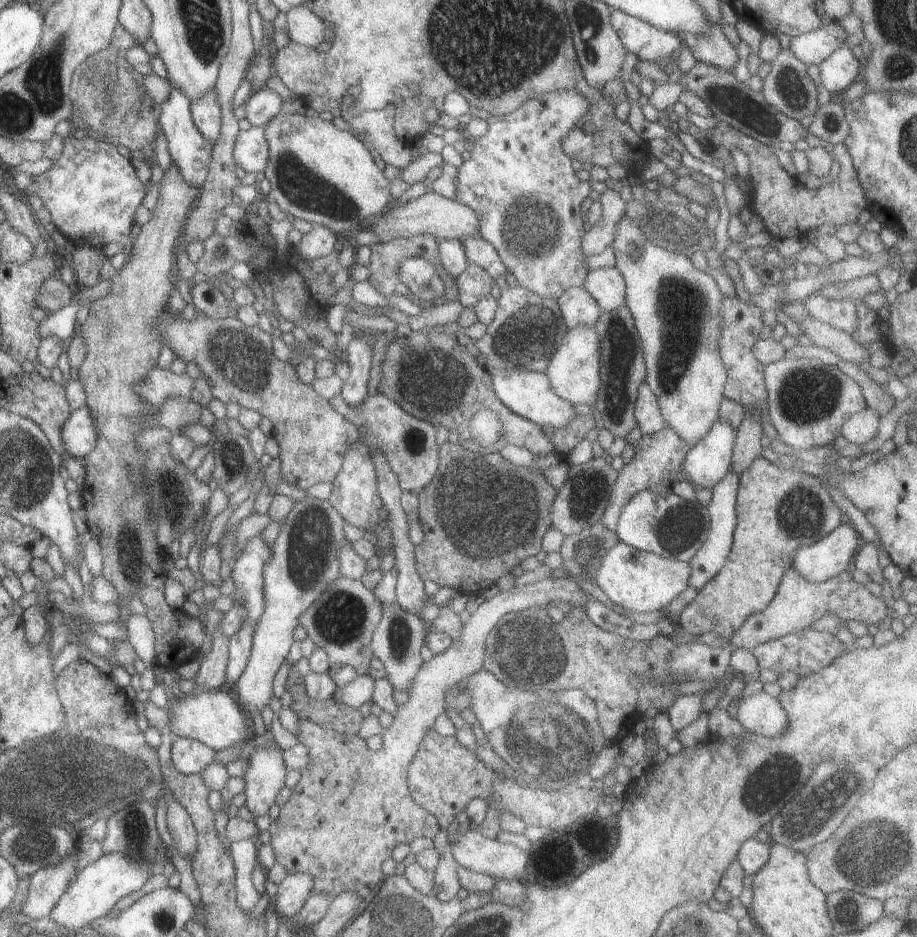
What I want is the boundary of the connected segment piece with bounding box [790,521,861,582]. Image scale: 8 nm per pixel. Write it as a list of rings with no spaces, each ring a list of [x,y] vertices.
[[[848,522],[839,523],[817,542],[795,551],[791,566],[803,580],[823,582],[851,568],[860,537]]]

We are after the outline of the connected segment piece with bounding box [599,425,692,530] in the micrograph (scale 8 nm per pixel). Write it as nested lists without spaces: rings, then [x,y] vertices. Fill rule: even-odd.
[[[665,425],[659,432],[653,432],[652,435],[642,434],[635,443],[633,458],[618,470],[617,478],[609,492],[607,504],[599,520],[601,526],[607,530],[614,530],[621,509],[636,492],[643,489],[661,494],[668,492],[671,485],[668,479],[669,474],[681,470],[683,458],[691,447],[692,444],[683,442],[671,428],[667,428]]]

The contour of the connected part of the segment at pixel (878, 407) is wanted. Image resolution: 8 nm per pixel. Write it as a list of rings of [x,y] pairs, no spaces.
[[[840,360],[836,365],[841,372],[857,383],[867,407],[874,410],[879,416],[883,416],[893,408],[894,400],[889,399],[879,388],[878,383],[871,379],[870,372],[865,372],[849,361]]]

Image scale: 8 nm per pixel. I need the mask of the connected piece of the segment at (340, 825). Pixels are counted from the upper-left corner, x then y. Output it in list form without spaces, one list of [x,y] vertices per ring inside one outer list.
[[[547,577],[539,582],[513,586],[506,591],[499,591],[495,596],[482,600],[469,615],[457,640],[451,641],[451,646],[441,654],[434,654],[429,660],[422,661],[419,670],[411,681],[407,691],[407,700],[398,704],[392,714],[391,724],[381,730],[382,745],[379,750],[369,750],[363,739],[356,735],[344,735],[332,729],[324,729],[309,720],[299,719],[297,724],[297,740],[307,747],[307,766],[302,768],[297,784],[290,791],[288,800],[279,807],[277,818],[270,822],[269,846],[273,849],[274,858],[289,874],[301,873],[311,876],[311,893],[325,891],[331,898],[341,892],[353,892],[364,904],[376,892],[384,879],[381,873],[381,862],[391,856],[391,850],[397,844],[409,844],[414,838],[430,838],[436,840],[440,828],[434,816],[413,802],[407,788],[407,765],[417,750],[425,732],[430,729],[435,718],[444,710],[445,692],[461,682],[472,672],[482,668],[486,653],[486,636],[492,631],[497,621],[507,613],[525,610],[531,607],[547,607],[549,602],[567,602],[569,608],[581,610],[589,600],[589,595],[571,579],[565,577]]]

